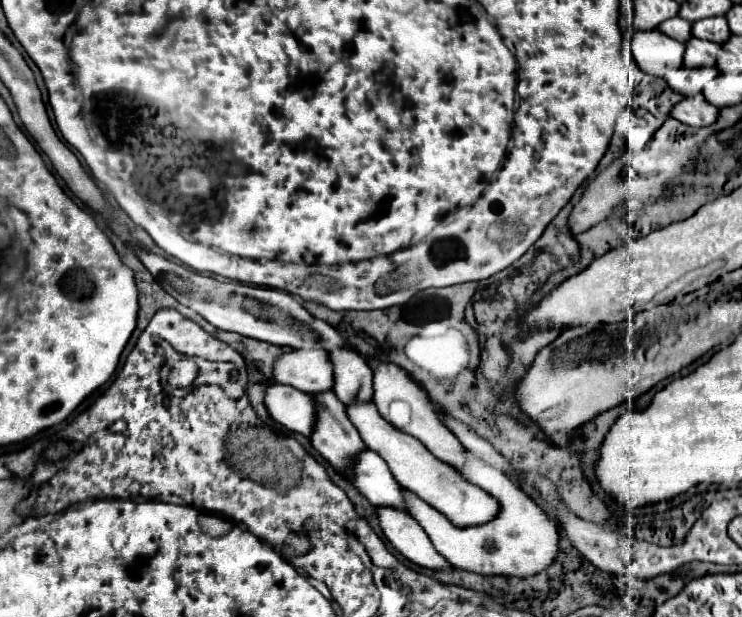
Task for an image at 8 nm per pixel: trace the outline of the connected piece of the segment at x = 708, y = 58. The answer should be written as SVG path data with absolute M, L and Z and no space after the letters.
M691 37L691 39L685 43L683 65L685 65L685 67L717 65L717 53L719 53L719 49L721 49L721 47L719 47L717 43Z

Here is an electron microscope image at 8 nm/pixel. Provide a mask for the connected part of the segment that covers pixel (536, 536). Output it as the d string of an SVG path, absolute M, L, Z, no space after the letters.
M465 451L463 463L457 467L459 473L491 493L499 505L501 511L497 519L479 525L479 527L467 527L459 529L455 527L445 515L441 515L437 509L421 501L415 493L405 491L409 513L413 519L425 529L435 549L457 569L473 571L479 575L505 575L505 577L533 577L541 571L545 571L559 553L559 525L555 519L545 515L545 511L525 493L521 491L513 481L509 481L501 471L487 465L483 459L479 459L475 453Z

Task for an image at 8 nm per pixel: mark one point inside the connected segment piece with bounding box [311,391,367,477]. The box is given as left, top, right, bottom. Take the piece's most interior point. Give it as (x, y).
(335, 438)

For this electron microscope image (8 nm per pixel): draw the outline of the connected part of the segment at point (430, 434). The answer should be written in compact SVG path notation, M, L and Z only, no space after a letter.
M389 363L381 369L375 369L375 377L373 377L373 389L375 389L375 397L373 403L377 405L379 413L383 419L387 419L393 427L401 429L403 433L409 433L413 437L417 437L437 459L449 463L449 465L457 465L459 457L463 453L463 445L459 443L459 439L437 419L435 411L431 409L429 399L425 397L425 391L397 365Z

